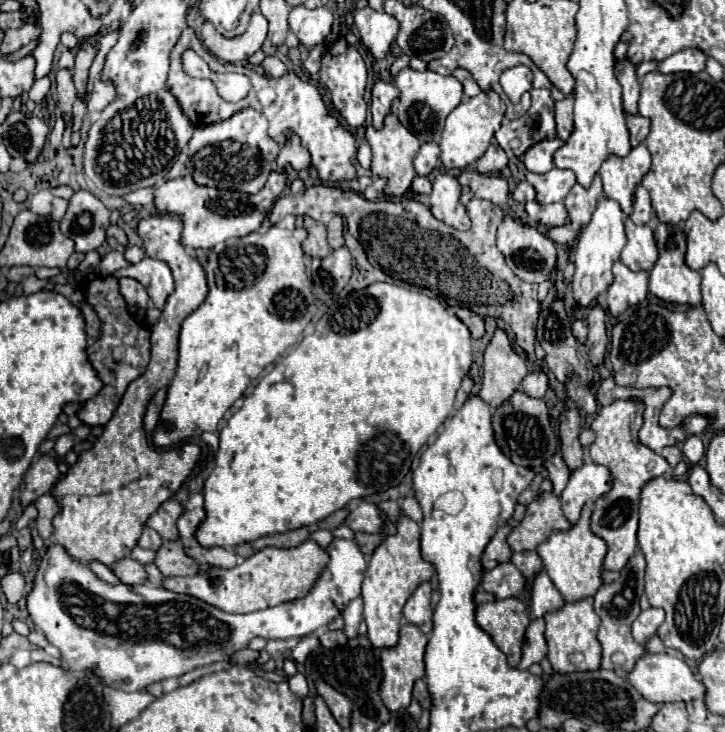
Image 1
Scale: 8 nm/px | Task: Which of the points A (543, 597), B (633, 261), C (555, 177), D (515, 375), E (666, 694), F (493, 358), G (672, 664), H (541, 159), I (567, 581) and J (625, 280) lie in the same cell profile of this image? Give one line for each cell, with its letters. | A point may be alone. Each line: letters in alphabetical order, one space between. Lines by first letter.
A
B
C
D F
E G
H
I
J

